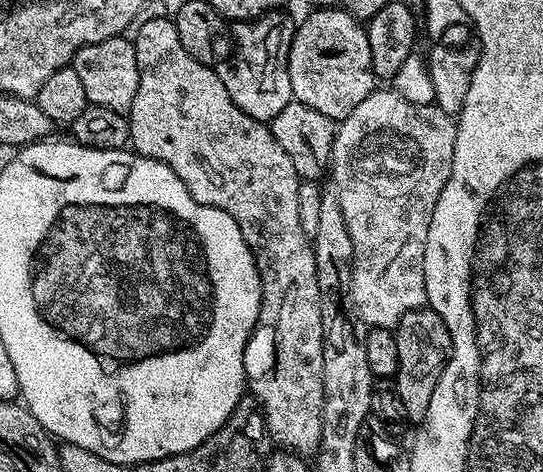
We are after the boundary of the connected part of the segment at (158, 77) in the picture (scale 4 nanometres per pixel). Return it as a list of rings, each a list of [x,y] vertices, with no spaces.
[[[170,17],[151,18],[148,22],[140,21],[133,34],[135,51],[137,52],[137,64],[139,65],[139,83],[137,84],[137,96],[133,96],[133,108],[129,115],[131,123],[130,145],[134,153],[144,154],[147,158],[152,158],[158,162],[165,163],[189,188],[193,200],[197,200],[206,206],[221,208],[221,212],[229,212],[233,220],[237,220],[237,228],[241,228],[241,236],[245,236],[245,244],[249,244],[251,255],[255,257],[255,263],[259,269],[259,279],[261,280],[261,308],[259,309],[259,319],[245,344],[245,356],[243,357],[243,377],[246,389],[250,397],[254,398],[259,409],[263,411],[263,418],[267,422],[267,432],[272,443],[284,451],[298,454],[300,456],[314,456],[319,452],[321,444],[321,424],[323,423],[323,321],[321,320],[321,296],[317,288],[317,268],[315,267],[315,253],[311,247],[308,234],[301,228],[299,217],[297,216],[297,192],[301,179],[293,168],[293,160],[285,156],[285,148],[277,144],[277,140],[271,134],[271,127],[266,122],[253,120],[237,104],[233,104],[233,96],[225,92],[225,84],[221,84],[218,73],[211,66],[201,64],[189,52],[185,52],[185,44],[177,36],[177,28]]]

